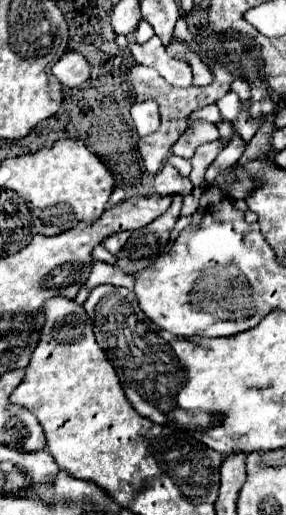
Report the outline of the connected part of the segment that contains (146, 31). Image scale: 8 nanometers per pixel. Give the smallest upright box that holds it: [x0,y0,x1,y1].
[134,21,154,43]

